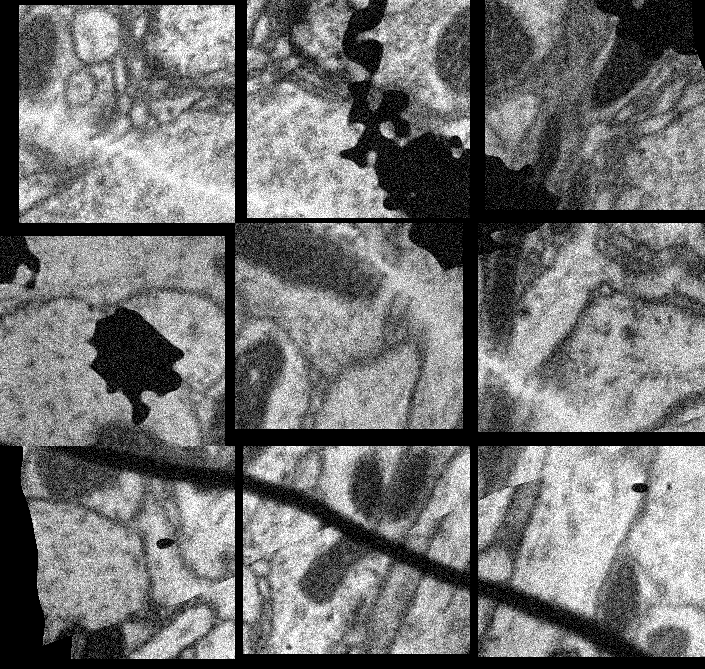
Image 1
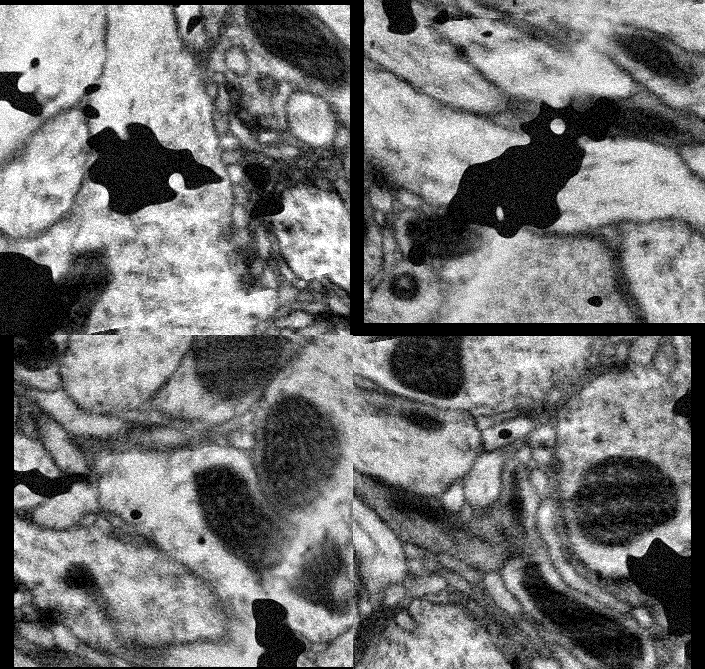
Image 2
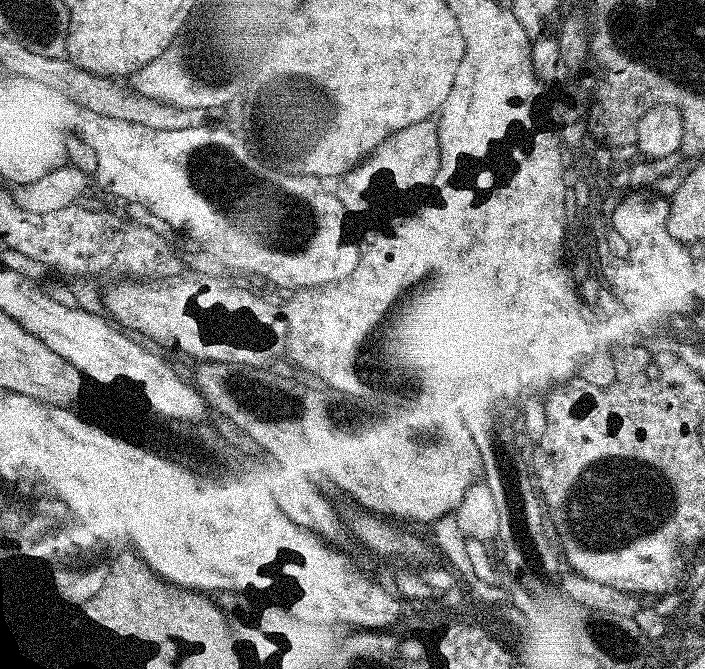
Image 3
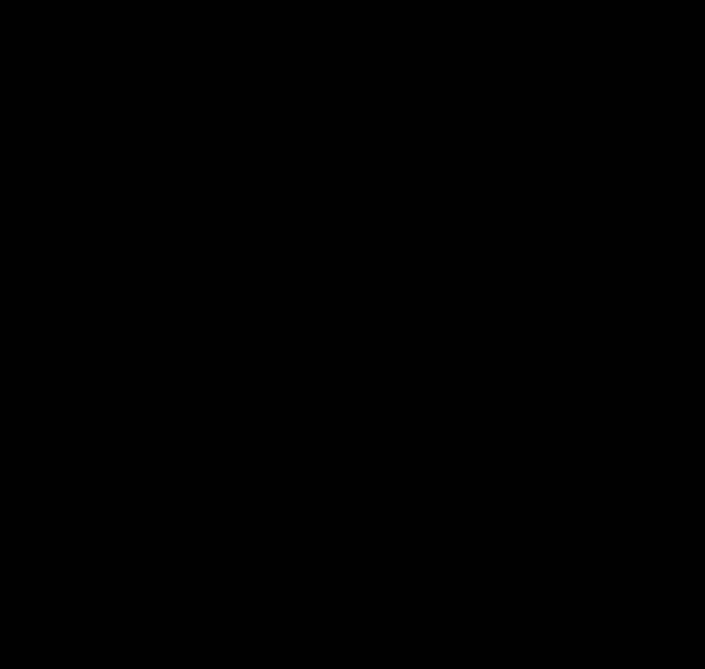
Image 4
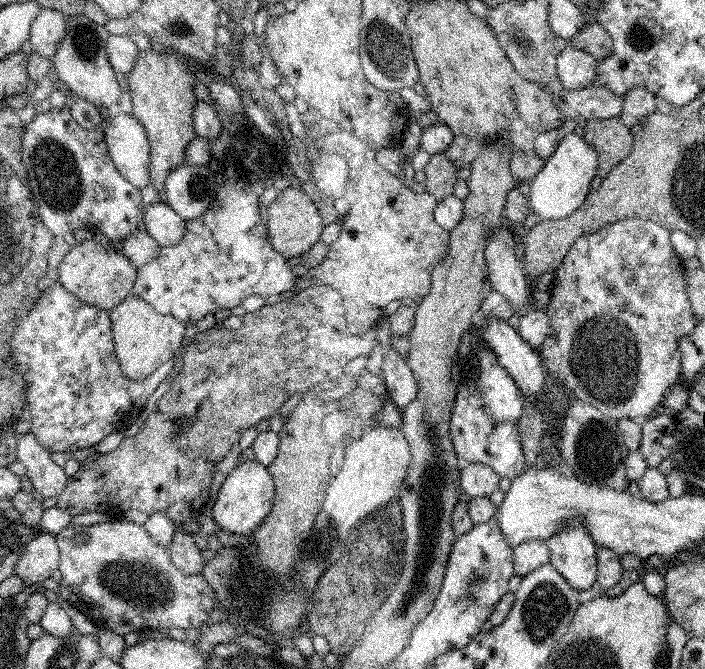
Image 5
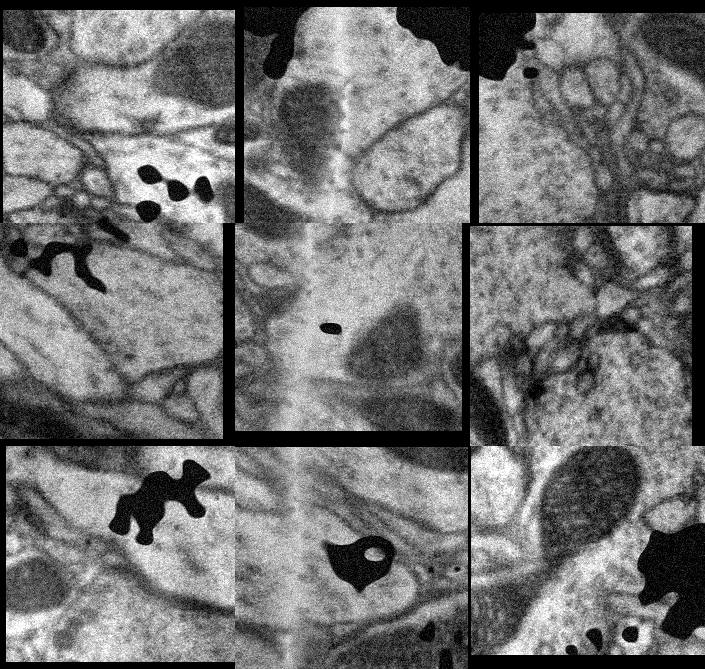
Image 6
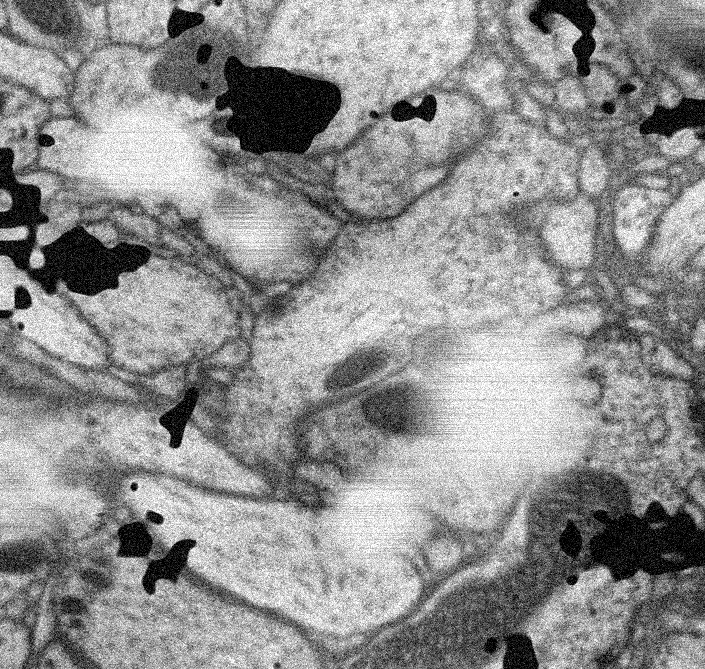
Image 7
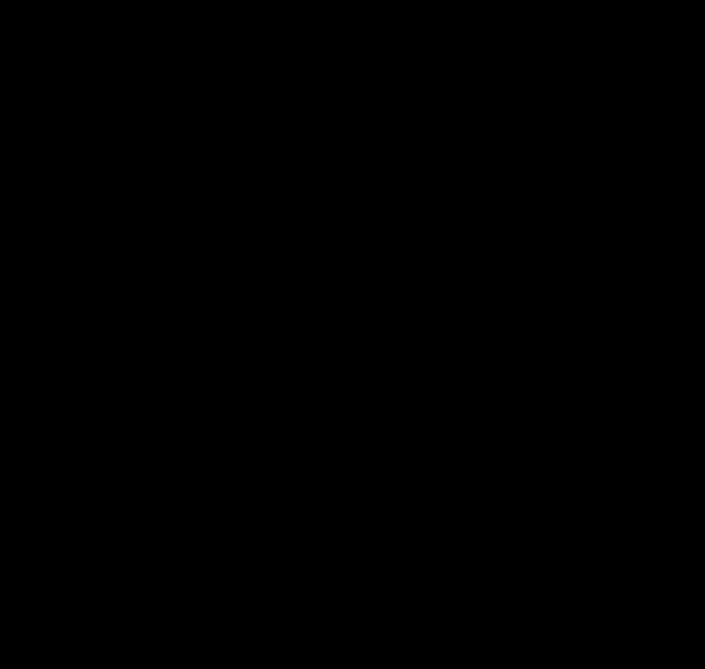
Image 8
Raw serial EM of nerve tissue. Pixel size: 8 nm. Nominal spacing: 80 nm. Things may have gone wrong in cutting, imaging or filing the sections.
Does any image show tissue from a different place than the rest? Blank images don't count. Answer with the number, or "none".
5

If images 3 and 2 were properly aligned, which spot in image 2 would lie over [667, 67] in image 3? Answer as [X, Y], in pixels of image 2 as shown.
[301, 61]

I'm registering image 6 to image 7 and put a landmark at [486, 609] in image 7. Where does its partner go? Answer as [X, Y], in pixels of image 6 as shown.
[491, 603]

